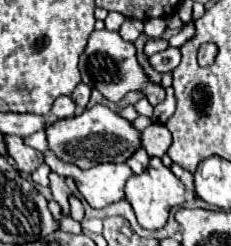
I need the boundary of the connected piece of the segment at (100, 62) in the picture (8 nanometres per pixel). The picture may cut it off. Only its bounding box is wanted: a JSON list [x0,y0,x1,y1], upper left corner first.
[80,30,166,106]

